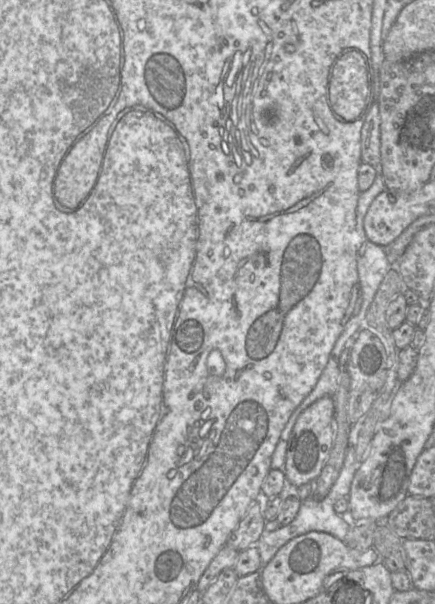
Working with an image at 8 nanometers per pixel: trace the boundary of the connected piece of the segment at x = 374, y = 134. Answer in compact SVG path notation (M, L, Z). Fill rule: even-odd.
M374 102L368 110L361 128L361 161L378 168L381 163L380 156L380 113L379 103Z

